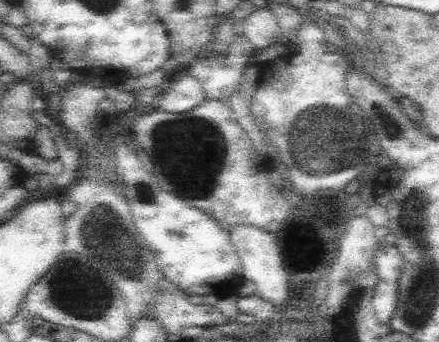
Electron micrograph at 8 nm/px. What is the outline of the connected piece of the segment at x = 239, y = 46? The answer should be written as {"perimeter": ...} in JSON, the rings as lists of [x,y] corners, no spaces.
{"perimeter":[[[244,34],[236,35],[226,59],[210,59],[201,54],[184,70],[202,83],[207,100],[230,101],[241,86],[244,70],[254,52],[252,42]]]}

